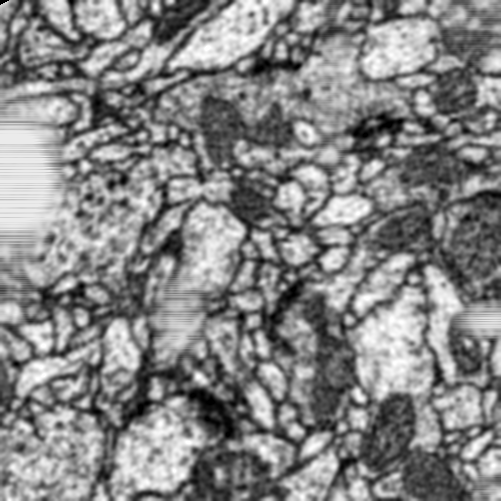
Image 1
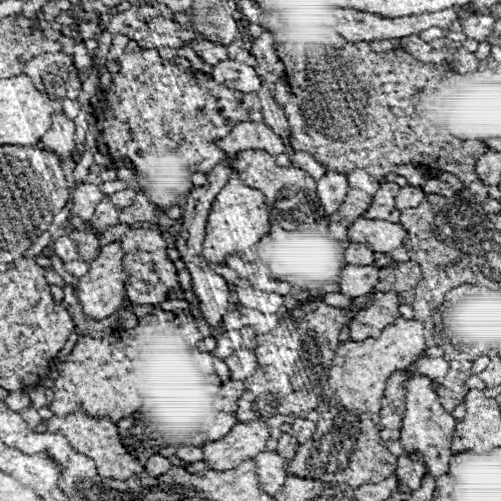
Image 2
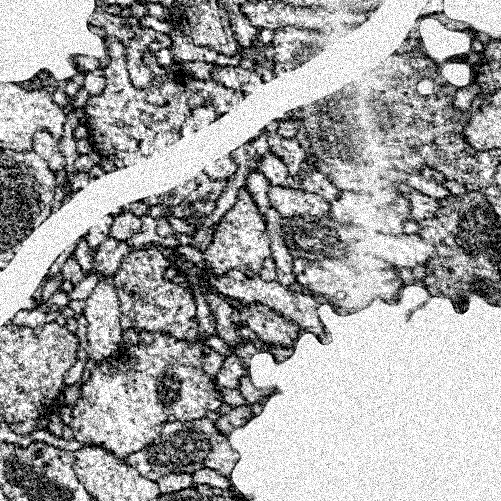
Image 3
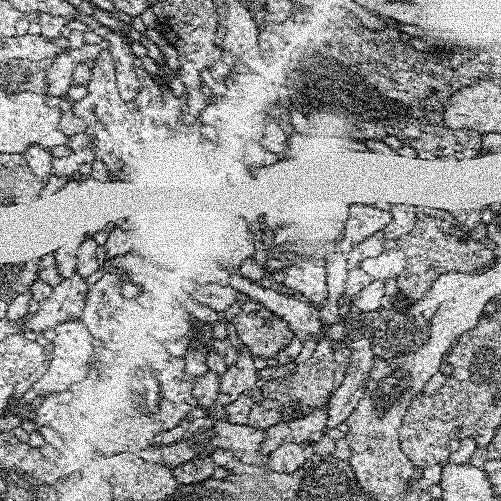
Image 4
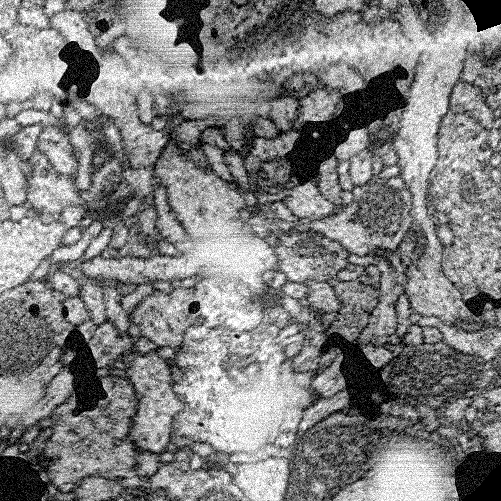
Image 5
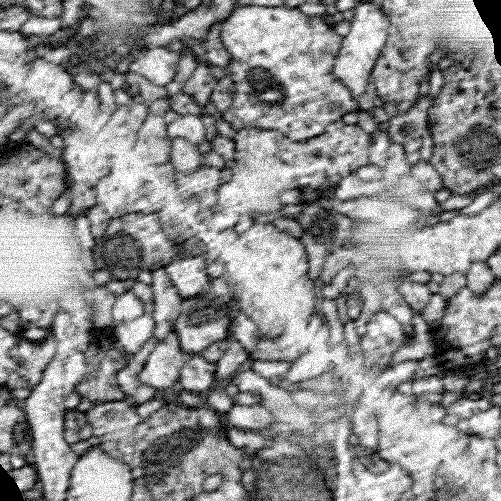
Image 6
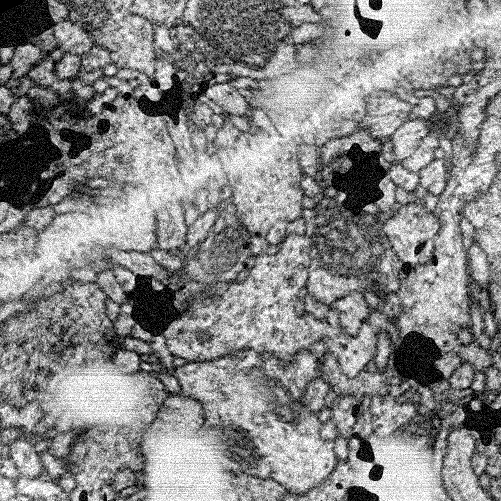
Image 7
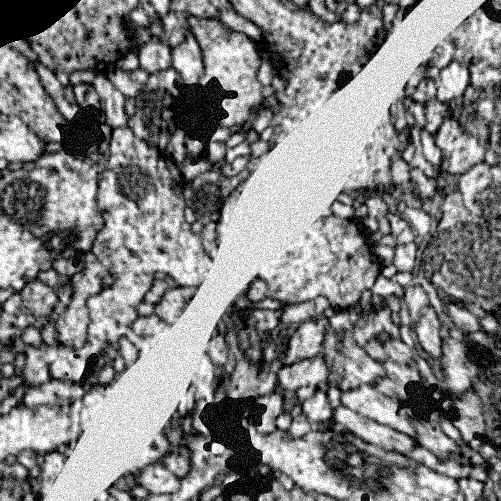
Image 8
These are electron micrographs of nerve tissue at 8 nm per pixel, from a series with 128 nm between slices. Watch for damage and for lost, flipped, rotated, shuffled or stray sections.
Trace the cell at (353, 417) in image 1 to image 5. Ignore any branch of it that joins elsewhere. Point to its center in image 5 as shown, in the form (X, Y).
(433, 335)

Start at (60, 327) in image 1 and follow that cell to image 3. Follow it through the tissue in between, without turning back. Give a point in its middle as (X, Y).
(109, 256)

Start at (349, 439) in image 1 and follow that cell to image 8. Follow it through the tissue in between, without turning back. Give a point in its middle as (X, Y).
(179, 467)

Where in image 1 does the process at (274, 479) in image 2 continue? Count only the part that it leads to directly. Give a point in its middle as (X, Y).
(359, 491)

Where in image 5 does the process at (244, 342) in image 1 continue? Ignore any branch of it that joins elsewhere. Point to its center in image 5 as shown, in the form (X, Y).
(292, 338)

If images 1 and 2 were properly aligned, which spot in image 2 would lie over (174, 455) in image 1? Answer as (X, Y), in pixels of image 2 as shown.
(124, 383)

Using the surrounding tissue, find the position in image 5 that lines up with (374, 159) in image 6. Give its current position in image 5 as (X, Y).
(119, 321)

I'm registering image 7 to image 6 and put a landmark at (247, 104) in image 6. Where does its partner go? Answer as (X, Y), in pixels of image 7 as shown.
(293, 373)

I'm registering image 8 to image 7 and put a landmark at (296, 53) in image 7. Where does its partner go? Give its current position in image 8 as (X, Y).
(461, 313)

